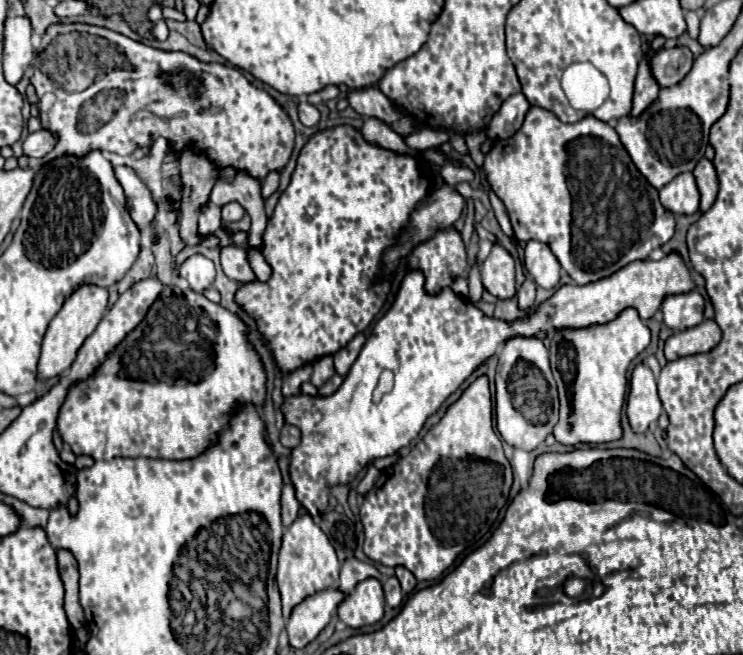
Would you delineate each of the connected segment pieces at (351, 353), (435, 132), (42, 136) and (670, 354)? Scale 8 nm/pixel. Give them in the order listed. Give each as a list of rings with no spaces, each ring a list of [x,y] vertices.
[[[358,333],[344,349],[340,349],[340,351],[334,355],[334,367],[336,367],[336,373],[338,373],[338,375],[344,377],[344,375],[348,373],[350,365],[356,361],[356,357],[358,357],[364,341],[366,341],[364,333]]]
[[[422,129],[422,131],[414,131],[412,135],[406,135],[404,141],[410,149],[426,151],[426,149],[432,149],[432,147],[438,147],[438,145],[446,143],[448,135],[440,129]]]
[[[40,129],[36,133],[30,133],[24,141],[24,153],[28,157],[44,157],[50,153],[56,145],[56,135],[48,129]]]
[[[706,319],[696,327],[678,331],[672,337],[668,337],[664,345],[664,355],[668,361],[674,361],[686,355],[708,353],[712,347],[718,345],[720,337],[722,337],[720,327],[712,319]]]

